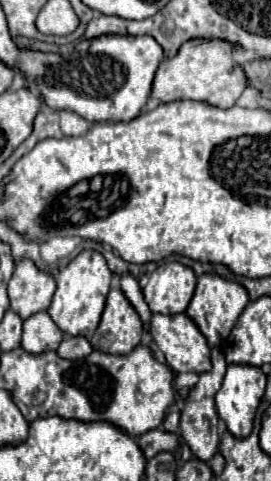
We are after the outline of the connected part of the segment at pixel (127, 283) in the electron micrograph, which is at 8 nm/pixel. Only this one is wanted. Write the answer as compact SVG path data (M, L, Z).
M124 274L120 282L122 282L122 292L124 292L124 296L126 296L128 302L134 306L134 310L138 312L138 316L140 316L140 320L142 320L142 324L144 324L144 330L148 332L148 330L150 330L152 312L148 310L148 306L146 306L146 302L144 302L144 296L142 296L142 290L140 290L138 282L136 282L130 274Z

